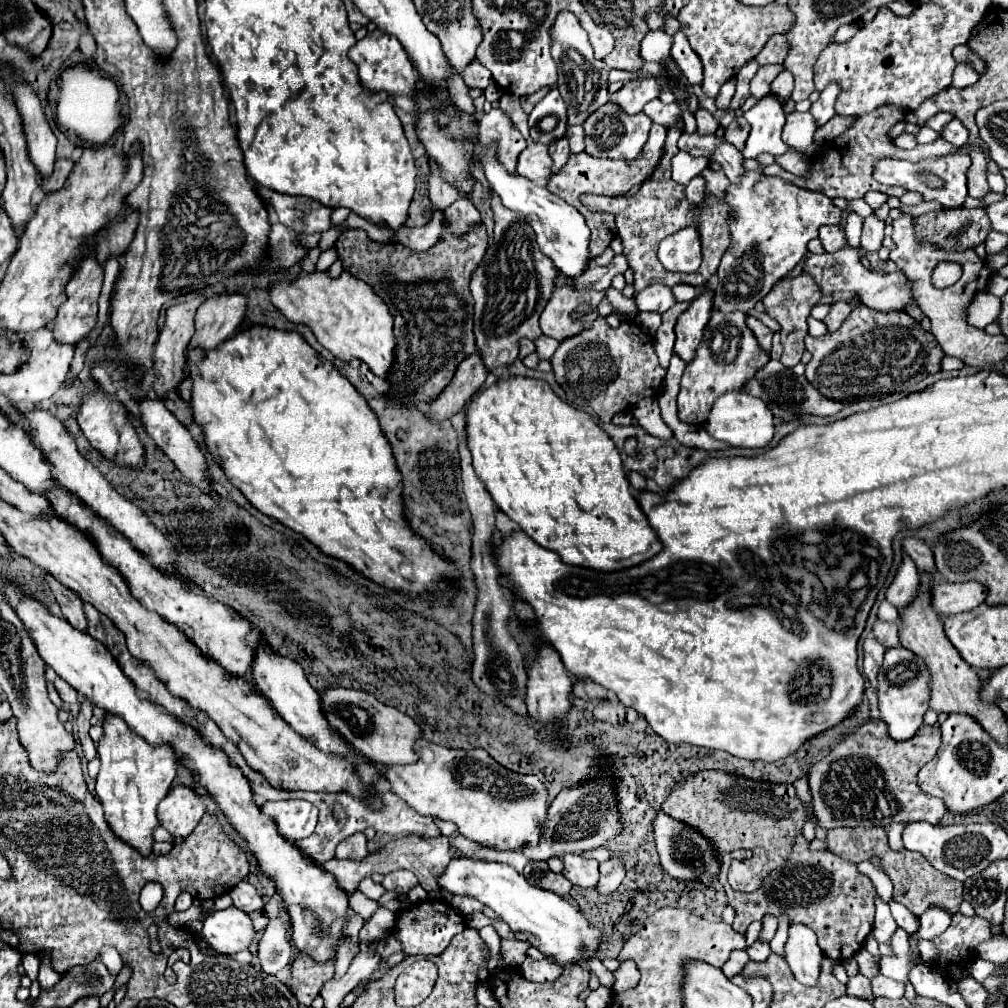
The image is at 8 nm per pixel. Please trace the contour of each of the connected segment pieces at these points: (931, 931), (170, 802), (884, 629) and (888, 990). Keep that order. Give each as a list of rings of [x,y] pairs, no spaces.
[[[929,908],[921,918],[921,928],[917,930],[917,936],[911,936],[911,952],[915,958],[915,962],[920,959],[920,952],[917,950],[917,942],[925,940],[925,938],[937,938],[939,934],[943,934],[943,930],[947,930],[949,922],[951,922],[951,914],[947,914],[943,908]]]
[[[175,786],[159,804],[157,814],[159,824],[169,826],[165,830],[173,838],[187,838],[205,814],[205,802],[191,788]]]
[[[877,620],[875,626],[873,626],[873,634],[875,634],[875,638],[879,638],[887,648],[899,646],[897,630],[899,630],[897,624],[893,624],[893,622],[883,622],[883,620]]]
[[[881,974],[871,980],[871,986],[873,986],[873,994],[875,996],[885,996],[885,998],[901,998],[903,992],[905,992],[905,984],[903,982],[885,978]]]

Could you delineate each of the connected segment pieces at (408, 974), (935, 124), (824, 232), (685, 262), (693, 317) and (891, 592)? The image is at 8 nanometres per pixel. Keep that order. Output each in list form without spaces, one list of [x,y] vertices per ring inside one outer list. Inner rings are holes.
[[[419,960],[405,968],[395,984],[395,1002],[399,1006],[417,1006],[433,990],[435,964],[431,960]]]
[[[939,112],[939,114],[935,114],[935,118],[929,118],[925,124],[927,124],[929,128],[933,128],[935,132],[941,132],[951,120],[953,120],[951,114],[947,114],[947,112]]]
[[[821,226],[819,240],[825,252],[837,252],[845,244],[845,234],[839,230],[839,226]]]
[[[687,226],[667,236],[657,250],[657,258],[669,272],[697,272],[701,266],[701,240],[697,226]]]
[[[711,292],[699,294],[691,302],[691,308],[679,316],[675,326],[675,334],[677,334],[675,354],[683,358],[685,364],[691,362],[691,358],[695,358],[695,350],[701,342],[703,328],[707,326],[709,316],[711,316]]]
[[[903,552],[903,562],[897,568],[897,574],[891,582],[891,586],[887,588],[887,600],[895,606],[895,608],[903,608],[909,602],[913,602],[915,594],[919,592],[919,572],[915,568],[915,564],[911,562],[911,558]]]

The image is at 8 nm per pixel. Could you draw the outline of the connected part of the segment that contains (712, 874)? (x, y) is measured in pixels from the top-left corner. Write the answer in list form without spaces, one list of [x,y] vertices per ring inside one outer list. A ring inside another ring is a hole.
[[[659,812],[655,818],[655,844],[661,858],[661,866],[665,872],[673,878],[693,878],[701,880],[703,884],[711,884],[713,878],[717,878],[719,872],[719,858],[715,856],[715,850],[709,840],[705,840],[699,832],[689,828],[687,824],[673,820],[665,812]]]

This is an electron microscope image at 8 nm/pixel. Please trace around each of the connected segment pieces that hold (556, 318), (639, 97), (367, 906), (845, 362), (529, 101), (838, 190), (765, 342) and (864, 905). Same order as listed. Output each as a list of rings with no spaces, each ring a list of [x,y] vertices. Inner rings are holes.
[[[559,274],[553,298],[545,306],[541,314],[541,332],[557,342],[563,342],[583,330],[583,324],[573,316],[577,312],[577,306],[587,302],[591,308],[597,308],[597,304],[605,298],[603,292],[597,290],[575,290],[573,280]]]
[[[641,78],[631,80],[625,84],[619,92],[611,94],[611,100],[619,104],[627,114],[637,114],[643,110],[643,106],[661,94],[661,84],[655,78]]]
[[[355,892],[355,894],[349,898],[349,906],[351,906],[357,914],[361,914],[365,920],[369,920],[369,918],[373,916],[373,912],[379,908],[379,902],[369,900],[369,898],[363,896],[361,892]]]
[[[859,306],[837,332],[821,338],[807,336],[807,350],[813,354],[805,366],[805,378],[827,398],[839,402],[871,400],[883,394],[895,394],[923,378],[937,374],[945,356],[931,332],[925,332],[905,312],[881,314]]]
[[[543,88],[543,90],[539,90],[537,94],[531,94],[531,96],[525,96],[525,98],[521,98],[521,106],[523,106],[523,110],[525,110],[525,114],[529,114],[533,108],[535,108],[535,104],[545,96],[549,92],[549,88]]]
[[[883,106],[883,108],[879,108],[879,110],[871,112],[871,114],[859,116],[859,120],[853,124],[851,130],[847,130],[843,136],[835,138],[833,142],[825,144],[825,148],[823,148],[825,156],[821,160],[813,162],[813,174],[811,174],[809,180],[793,176],[793,174],[781,168],[776,162],[766,166],[764,174],[767,176],[779,176],[785,180],[789,180],[789,182],[793,182],[795,186],[803,186],[805,190],[819,190],[819,192],[827,194],[829,198],[863,198],[871,190],[883,192],[887,196],[901,196],[905,192],[903,188],[891,188],[891,186],[883,186],[883,184],[875,182],[873,168],[875,168],[877,160],[899,158],[899,160],[919,162],[919,160],[929,158],[929,156],[945,156],[945,154],[951,154],[951,152],[957,150],[955,146],[951,146],[943,138],[937,138],[935,142],[917,146],[913,150],[899,150],[899,148],[895,148],[887,134],[903,118],[905,118],[905,114],[903,112],[895,112],[891,106]]]
[[[747,316],[747,326],[753,330],[753,334],[757,336],[759,344],[763,350],[771,350],[771,338],[773,338],[773,332],[755,316]]]
[[[801,832],[795,836],[795,844],[785,866],[775,868],[763,880],[759,890],[751,894],[739,894],[731,886],[727,886],[725,892],[727,892],[727,904],[735,908],[735,922],[731,924],[735,932],[745,934],[749,924],[755,920],[761,920],[765,914],[771,914],[775,918],[785,914],[789,918],[789,924],[805,924],[807,928],[811,928],[819,938],[819,946],[823,954],[837,962],[853,958],[863,948],[865,938],[871,932],[871,926],[875,920],[875,886],[871,884],[871,880],[857,870],[857,864],[847,862],[845,858],[839,858],[837,854],[831,854],[829,850],[811,850],[809,840],[805,840]]]

